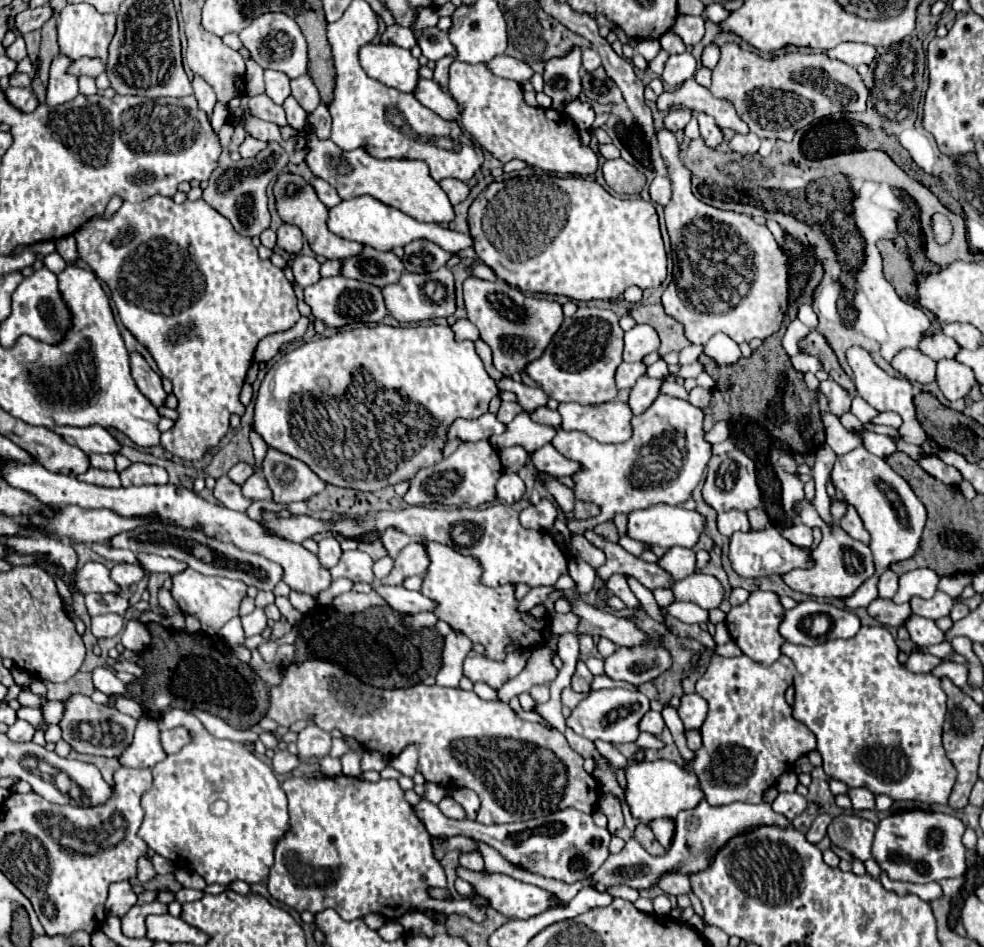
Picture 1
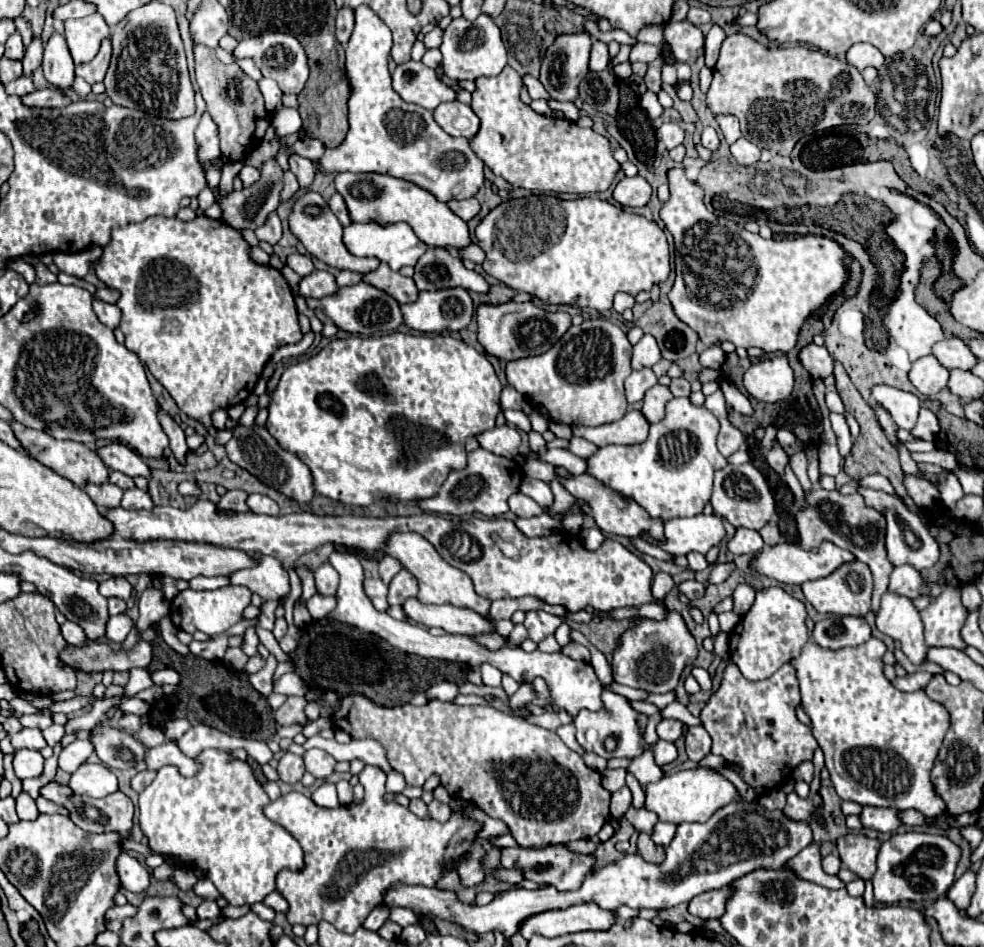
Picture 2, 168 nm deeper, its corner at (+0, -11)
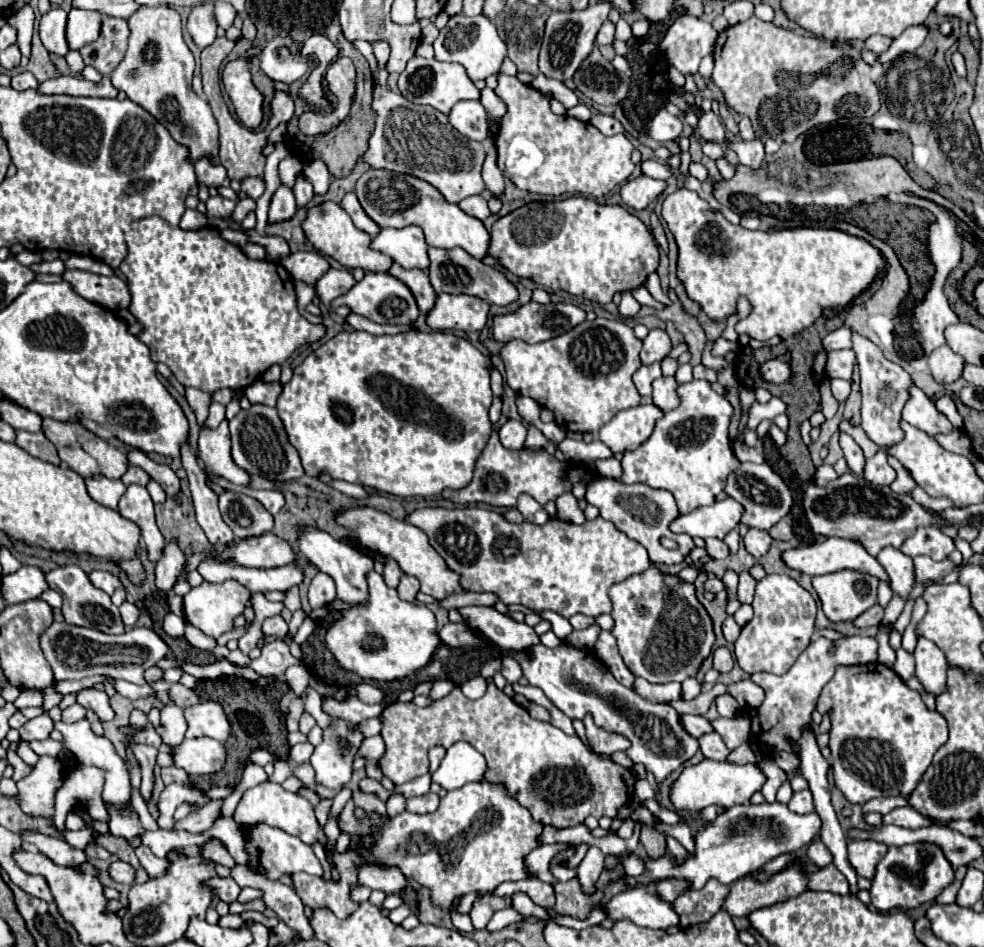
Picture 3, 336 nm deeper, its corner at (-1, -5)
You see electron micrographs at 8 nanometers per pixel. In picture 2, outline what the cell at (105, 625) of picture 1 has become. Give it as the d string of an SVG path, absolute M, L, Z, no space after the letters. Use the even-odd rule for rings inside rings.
M125 613L115 615L115 617L111 617L107 621L107 633L105 633L105 637L109 641L113 641L113 643L123 643L125 637L129 635L129 631L133 629L133 625L135 623L129 619L129 615L125 615Z

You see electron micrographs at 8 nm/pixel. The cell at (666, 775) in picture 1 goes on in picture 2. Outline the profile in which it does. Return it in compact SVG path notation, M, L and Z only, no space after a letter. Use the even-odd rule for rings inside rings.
M697 767L689 771L677 771L671 775L663 775L661 781L647 785L647 801L645 809L659 815L661 821L671 821L675 825L685 821L707 821L717 809L729 805L737 799L737 787L725 779L721 773L713 771L711 767Z

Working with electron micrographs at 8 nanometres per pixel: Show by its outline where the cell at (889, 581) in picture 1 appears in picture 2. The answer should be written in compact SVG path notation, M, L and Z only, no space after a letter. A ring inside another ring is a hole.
M901 565L901 567L895 567L891 573L889 591L899 591L899 595L917 599L929 593L929 581L913 565Z

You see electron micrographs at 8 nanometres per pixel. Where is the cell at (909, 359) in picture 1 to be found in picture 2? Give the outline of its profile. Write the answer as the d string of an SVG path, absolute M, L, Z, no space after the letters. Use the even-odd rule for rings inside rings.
M933 355L921 357L909 371L909 381L925 395L939 393L949 383L949 369L945 369Z

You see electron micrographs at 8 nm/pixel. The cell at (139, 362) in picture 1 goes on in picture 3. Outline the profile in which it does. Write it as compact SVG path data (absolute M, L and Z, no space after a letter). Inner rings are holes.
M184 443L184 449L180 449L180 457L182 457L182 467L188 473L192 501L194 501L196 519L198 519L200 527L204 529L204 533L212 545L216 545L216 547L228 545L234 539L234 535L220 517L218 495L210 489L210 485L206 481L206 473L198 465L196 453L192 451L190 443Z

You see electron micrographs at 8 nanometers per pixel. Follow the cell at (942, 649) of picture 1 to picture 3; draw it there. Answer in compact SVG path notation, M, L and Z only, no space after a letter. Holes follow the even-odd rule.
M818 637L800 653L800 657L794 661L794 665L784 675L772 675L772 673L754 673L750 679L760 685L766 693L766 699L760 707L746 707L742 709L742 715L750 719L750 739L756 741L760 737L760 747L770 757L776 751L788 751L796 753L796 741L800 739L800 729L808 725L808 729L814 731L814 723L810 719L810 713L816 707L816 699L822 691L822 687L832 679L836 665L864 665L874 663L878 657L878 641L874 637L844 637L840 641L828 641L824 637Z

